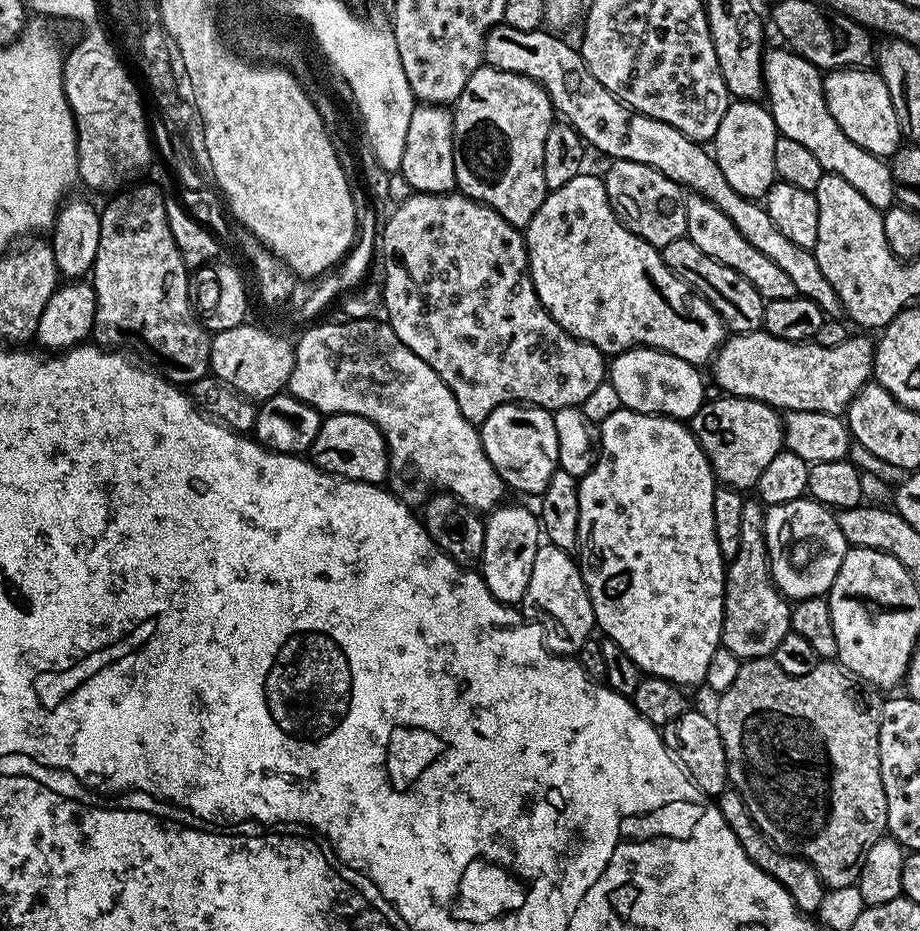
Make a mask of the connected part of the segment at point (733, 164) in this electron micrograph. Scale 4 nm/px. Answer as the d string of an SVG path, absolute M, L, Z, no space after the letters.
M733 99L726 114L722 114L722 126L718 126L714 141L714 155L722 174L726 174L726 182L730 182L740 196L748 200L767 197L768 189L776 180L774 142L777 135L774 118L763 103Z

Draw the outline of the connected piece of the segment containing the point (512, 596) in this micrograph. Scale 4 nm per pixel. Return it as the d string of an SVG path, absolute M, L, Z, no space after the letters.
M501 503L499 506L487 513L484 520L484 533L486 542L482 550L482 558L478 565L478 571L484 577L490 594L503 604L519 605L520 599L526 594L526 586L530 586L530 570L534 570L534 554L538 554L542 543L542 529L537 513L520 504Z

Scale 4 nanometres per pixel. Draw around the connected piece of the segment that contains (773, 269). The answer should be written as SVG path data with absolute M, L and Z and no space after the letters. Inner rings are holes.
M695 194L685 199L684 205L686 206L687 239L692 240L694 246L702 250L702 254L722 262L722 266L730 266L730 270L738 270L738 274L742 274L742 278L746 278L746 282L750 282L750 286L754 286L754 290L762 294L764 301L797 296L794 281L776 263L770 262L770 258L762 254L762 250L754 250L754 246L750 246L750 242L742 238L742 234L738 232L738 226L734 226L734 222L730 222L730 218L722 210L718 210L718 206Z

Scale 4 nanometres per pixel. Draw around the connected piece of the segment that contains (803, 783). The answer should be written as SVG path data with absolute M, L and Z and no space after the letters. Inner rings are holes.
M763 656L743 661L738 679L717 700L714 719L726 750L728 783L746 802L760 833L779 852L801 856L814 866L825 889L853 887L870 846L884 837L888 827L878 758L881 693L862 686L832 662L822 662L805 676L788 676L776 660Z

